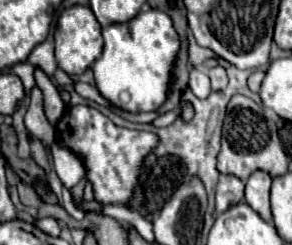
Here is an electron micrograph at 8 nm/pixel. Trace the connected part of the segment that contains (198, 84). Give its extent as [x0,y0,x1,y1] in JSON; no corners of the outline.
[189,68,211,98]

